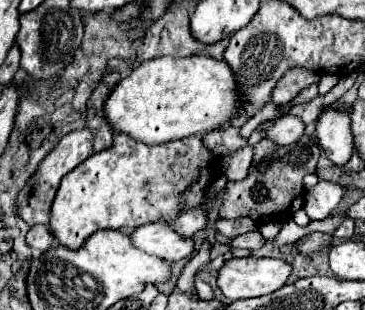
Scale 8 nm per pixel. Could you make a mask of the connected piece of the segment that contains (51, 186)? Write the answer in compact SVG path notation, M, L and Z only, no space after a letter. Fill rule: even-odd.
M81 128L81 130L73 130L67 136L63 136L59 140L59 144L53 148L51 154L47 154L47 158L39 164L39 168L35 170L35 174L29 178L27 186L23 188L23 192L17 196L17 212L21 214L21 218L29 224L49 224L49 212L51 212L51 202L55 198L55 192L59 188L59 182L65 174L69 174L73 168L77 168L83 160L87 160L93 154L93 134L89 128Z

